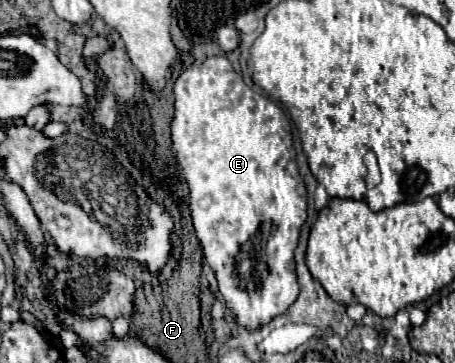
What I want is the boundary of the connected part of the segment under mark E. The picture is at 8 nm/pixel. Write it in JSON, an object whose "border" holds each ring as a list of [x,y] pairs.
{"border":[[[211,56],[183,70],[175,80],[173,94],[175,118],[171,122],[171,138],[191,192],[189,208],[197,240],[235,322],[247,330],[259,330],[275,316],[285,314],[299,294],[297,274],[289,264],[295,256],[301,226],[307,220],[307,190],[297,162],[293,162],[291,124],[285,112],[267,96],[253,92],[223,56]]]}

